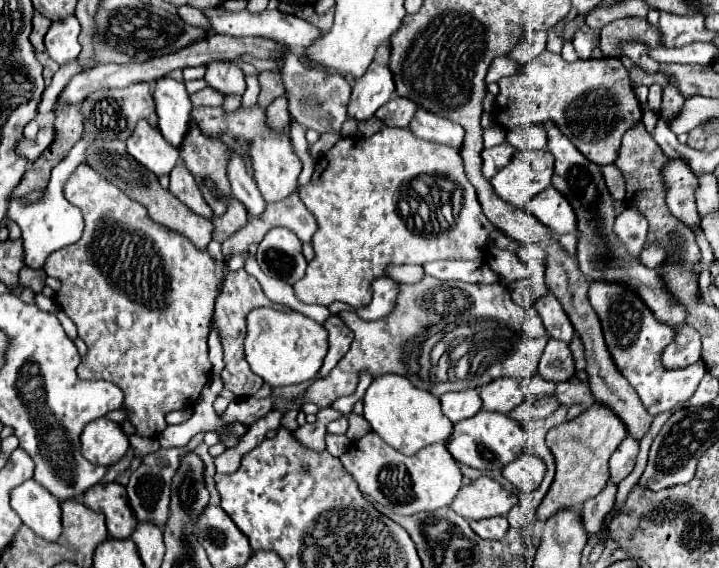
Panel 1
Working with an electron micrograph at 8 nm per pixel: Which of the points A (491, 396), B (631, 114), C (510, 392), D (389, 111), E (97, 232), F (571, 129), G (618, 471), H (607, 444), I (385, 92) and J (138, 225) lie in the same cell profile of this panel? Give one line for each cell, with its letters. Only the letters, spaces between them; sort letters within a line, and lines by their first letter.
A C
B F
D
E J
G
H
I

